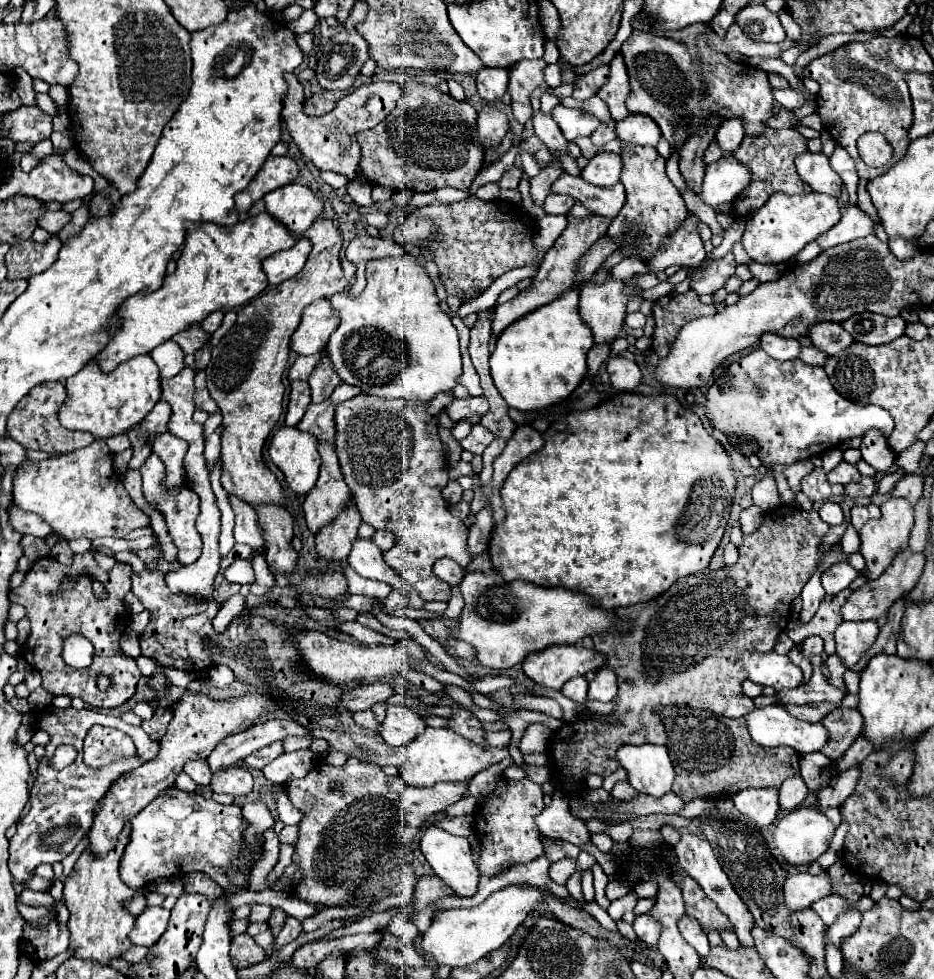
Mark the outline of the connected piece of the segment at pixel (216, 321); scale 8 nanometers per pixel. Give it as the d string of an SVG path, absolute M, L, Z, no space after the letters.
M217 311L217 313L213 313L213 315L209 315L203 323L201 323L201 329L205 331L205 333L213 333L219 325L221 325L221 321L223 321L223 313L221 311Z

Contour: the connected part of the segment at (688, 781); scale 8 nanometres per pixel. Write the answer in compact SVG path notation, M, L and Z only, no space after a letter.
M673 707L673 709L665 709L665 711L663 711L663 717L665 717L665 719L663 719L663 721L665 721L665 729L667 729L667 749L669 749L673 767L675 767L673 793L679 795L685 803L687 803L687 801L693 801L693 799L697 799L697 797L711 797L711 795L723 795L723 793L735 795L735 793L739 793L739 791L743 791L743 789L747 789L747 787L775 787L775 789L779 789L781 783L783 783L787 777L799 775L799 754L793 748L787 746L765 748L755 745L755 743L751 741L749 731L745 729L745 719L743 719L743 717L731 719L731 717L723 717L723 715L717 715L717 713L713 713L713 711L705 711L705 709L693 711L691 707Z

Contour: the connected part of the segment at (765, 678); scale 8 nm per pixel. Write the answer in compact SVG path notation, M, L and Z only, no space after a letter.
M743 653L743 665L747 677L759 685L771 685L775 691L793 689L801 685L803 673L797 665L791 663L789 657L769 653Z

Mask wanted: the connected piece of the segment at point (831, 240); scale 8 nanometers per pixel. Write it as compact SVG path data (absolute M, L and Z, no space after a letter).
M843 207L841 221L825 235L819 235L817 243L821 245L821 249L829 249L859 237L867 237L869 233L873 233L873 219L859 207Z

